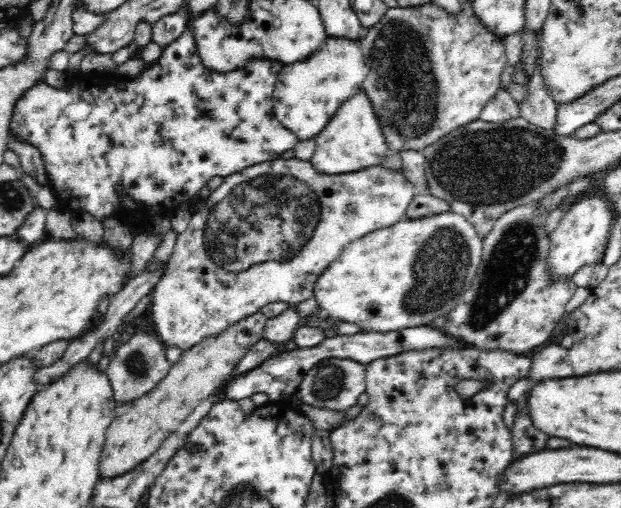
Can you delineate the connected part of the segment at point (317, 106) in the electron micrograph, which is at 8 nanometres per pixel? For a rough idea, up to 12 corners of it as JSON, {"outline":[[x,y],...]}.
{"outline":[[330,36],[285,64],[277,121],[315,139],[363,90],[360,41]]}

